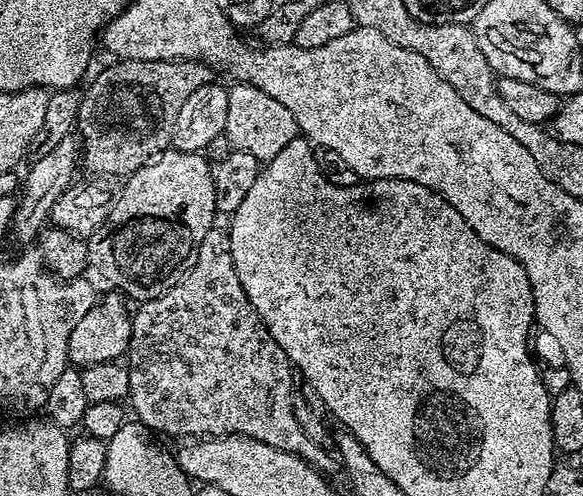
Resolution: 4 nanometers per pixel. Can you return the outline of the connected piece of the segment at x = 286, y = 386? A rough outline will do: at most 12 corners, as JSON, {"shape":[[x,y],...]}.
{"shape":[[229,233],[133,311],[129,409],[333,475]]}

